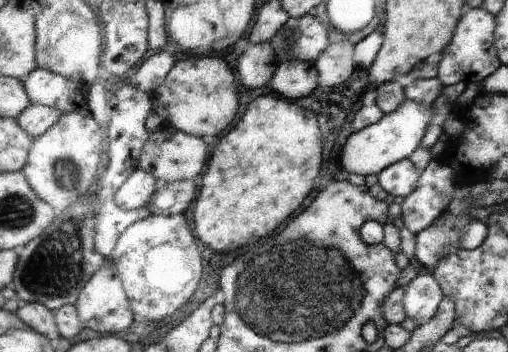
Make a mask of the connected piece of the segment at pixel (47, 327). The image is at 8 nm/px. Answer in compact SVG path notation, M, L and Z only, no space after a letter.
M23 302L17 308L17 316L23 324L27 324L29 328L33 328L35 332L43 334L43 336L61 336L59 326L55 322L55 314L51 310L47 310L45 304L39 302Z

